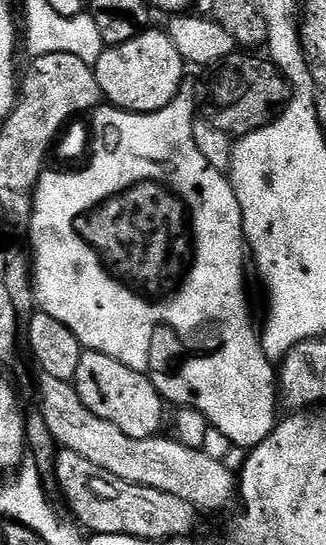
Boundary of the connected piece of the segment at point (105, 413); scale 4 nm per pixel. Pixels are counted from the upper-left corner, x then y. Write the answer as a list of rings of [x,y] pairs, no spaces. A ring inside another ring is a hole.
[[[84,352],[73,382],[79,397],[101,419],[121,427],[133,439],[160,436],[165,402],[157,387],[143,373],[125,367],[117,359],[104,353]]]

